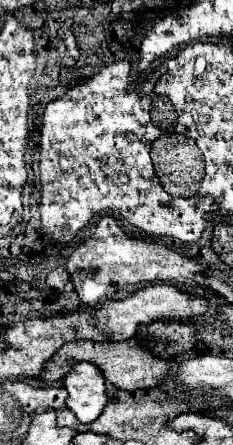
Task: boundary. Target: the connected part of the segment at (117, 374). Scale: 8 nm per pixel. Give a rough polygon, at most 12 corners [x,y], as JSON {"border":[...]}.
{"border":[[136,339],[72,341],[44,365],[58,381],[74,363],[94,363],[124,391],[154,389],[170,363]]}

